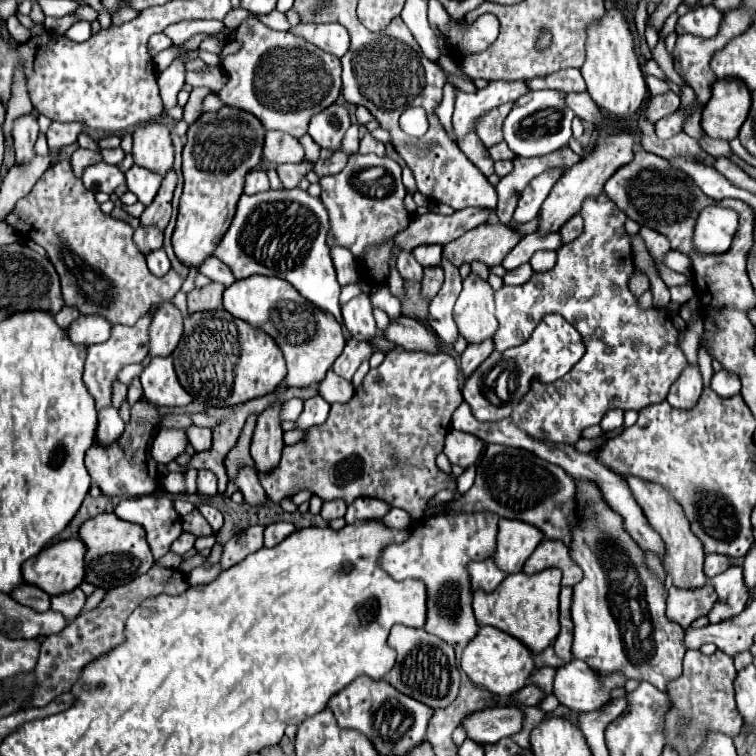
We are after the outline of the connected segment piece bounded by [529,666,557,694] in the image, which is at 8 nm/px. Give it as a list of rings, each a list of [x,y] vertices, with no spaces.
[[[545,666],[545,668],[537,670],[537,672],[533,672],[531,678],[529,678],[529,682],[535,684],[535,686],[539,686],[539,688],[543,688],[547,694],[551,694],[553,692],[553,674],[555,672],[557,672],[555,668]]]

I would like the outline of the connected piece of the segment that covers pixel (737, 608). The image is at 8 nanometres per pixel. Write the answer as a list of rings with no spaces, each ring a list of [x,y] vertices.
[[[731,566],[731,570],[725,570],[725,574],[717,574],[715,578],[711,578],[711,584],[719,598],[707,615],[710,623],[723,622],[745,609],[749,590],[743,582],[741,566]]]

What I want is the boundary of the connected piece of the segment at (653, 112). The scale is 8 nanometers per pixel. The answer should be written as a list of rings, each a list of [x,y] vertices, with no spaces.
[[[669,90],[665,94],[659,94],[659,96],[649,96],[649,104],[647,104],[647,110],[645,110],[645,120],[655,124],[663,116],[673,114],[679,108],[679,104],[681,104],[679,96],[673,90]]]

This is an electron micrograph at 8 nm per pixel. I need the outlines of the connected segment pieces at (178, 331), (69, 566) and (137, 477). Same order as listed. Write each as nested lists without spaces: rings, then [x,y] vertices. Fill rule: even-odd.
[[[161,304],[155,314],[153,322],[149,326],[149,358],[157,356],[169,356],[175,346],[179,344],[179,338],[183,334],[183,316],[181,312],[171,304]]]
[[[79,538],[59,540],[41,550],[37,558],[23,564],[23,580],[49,596],[65,594],[67,590],[77,588],[85,578],[83,556],[85,546]]]
[[[139,400],[131,406],[131,420],[125,424],[125,434],[117,440],[117,446],[97,446],[95,440],[87,450],[85,466],[105,496],[145,496],[159,488],[157,462],[149,448],[161,430],[161,420],[163,414],[153,404]]]

